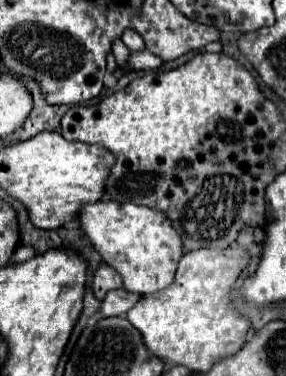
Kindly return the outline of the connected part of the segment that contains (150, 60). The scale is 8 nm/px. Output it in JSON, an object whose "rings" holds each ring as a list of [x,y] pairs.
{"rings":[[[146,48],[144,50],[138,50],[138,52],[130,52],[130,56],[128,56],[128,68],[124,70],[124,68],[116,68],[116,70],[120,70],[120,72],[130,72],[130,70],[156,70],[158,66],[162,66],[162,60],[160,60],[160,56],[156,56],[156,54],[150,54]]]}

